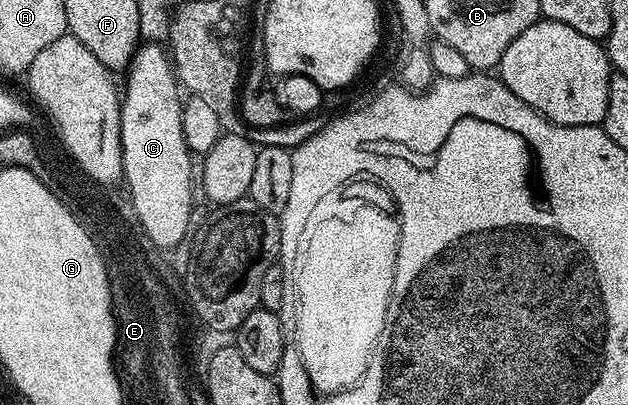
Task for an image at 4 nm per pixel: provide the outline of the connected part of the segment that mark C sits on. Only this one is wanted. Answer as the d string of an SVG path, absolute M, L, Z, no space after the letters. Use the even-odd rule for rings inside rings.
M143 50L136 51L136 55L132 58L132 65L126 71L128 83L122 86L122 97L120 99L120 146L124 150L124 159L126 159L126 177L132 178L132 190L134 195L134 208L140 210L138 217L142 219L143 227L147 227L150 236L156 238L156 242L181 242L189 237L190 226L188 230L188 221L192 218L192 182L194 186L194 166L192 170L193 155L186 144L186 136L182 132L182 92L176 86L176 81L172 79L172 74L168 74L168 62L164 62L164 54L160 54L160 50Z

